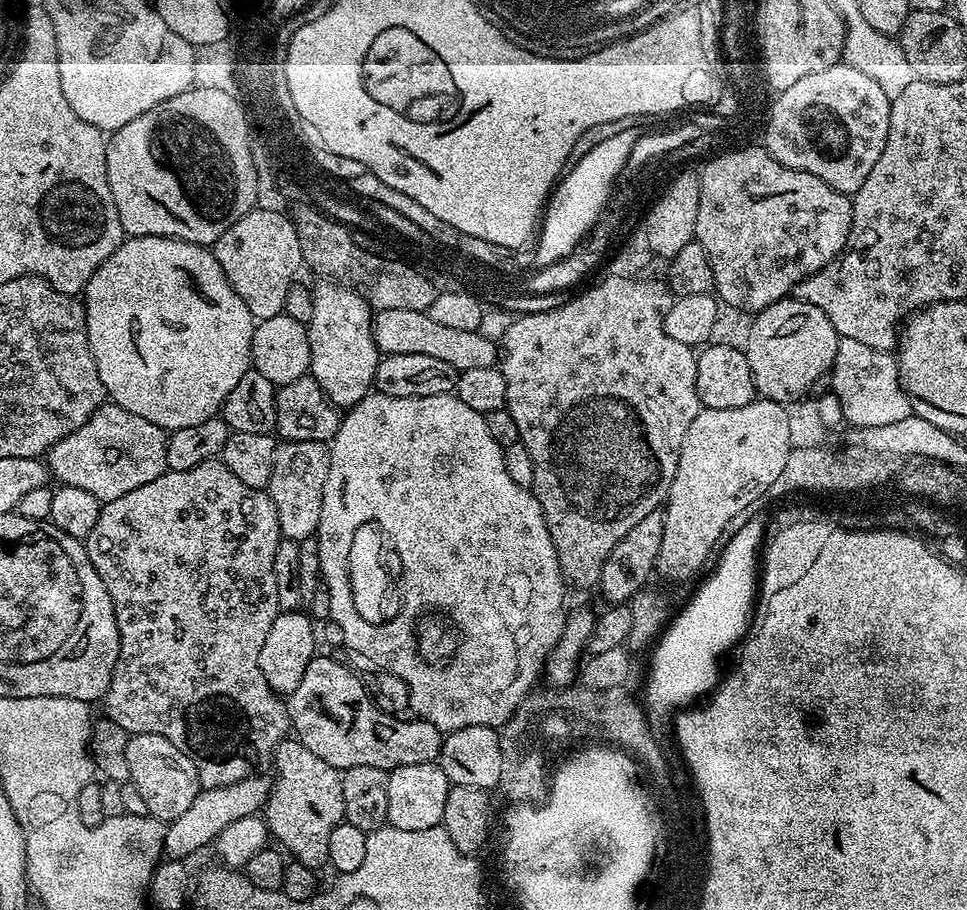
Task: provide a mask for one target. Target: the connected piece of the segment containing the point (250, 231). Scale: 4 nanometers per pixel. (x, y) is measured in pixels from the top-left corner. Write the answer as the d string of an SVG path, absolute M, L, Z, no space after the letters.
M253 208L216 240L214 251L218 266L253 318L261 321L283 313L286 294L297 283L304 264L296 227L283 211Z

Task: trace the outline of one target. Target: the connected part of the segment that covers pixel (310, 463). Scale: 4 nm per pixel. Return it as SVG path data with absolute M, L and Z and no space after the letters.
M325 442L277 443L274 450L274 470L270 470L267 486L268 497L278 510L280 535L285 540L297 542L316 535L316 527L322 518L322 494L326 486L326 474L330 474L329 445Z

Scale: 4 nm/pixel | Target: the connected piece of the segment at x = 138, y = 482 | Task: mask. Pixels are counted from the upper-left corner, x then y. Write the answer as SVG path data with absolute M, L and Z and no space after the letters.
M105 402L85 424L48 449L46 463L53 481L78 486L78 490L87 490L94 498L107 502L122 498L122 494L130 494L130 490L138 490L138 486L146 486L146 482L154 482L154 478L167 472L167 445L165 429L138 418L138 414L130 414L130 410L122 410L122 406Z

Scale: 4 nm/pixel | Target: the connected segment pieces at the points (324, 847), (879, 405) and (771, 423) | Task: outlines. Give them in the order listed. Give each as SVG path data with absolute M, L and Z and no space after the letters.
M295 738L280 741L275 760L276 780L274 776L268 789L268 801L262 809L268 835L295 863L323 869L322 866L328 864L330 833L334 826L344 823L341 769L322 762L314 750Z
M841 336L835 362L830 369L831 376L830 390L840 402L843 421L858 426L857 429L894 424L913 415L909 398L900 388L899 361L893 353L876 350L854 338Z
M757 398L746 406L733 406L731 410L701 407L694 422L690 422L690 430L686 430L686 438L682 438L678 470L674 474L674 482L670 482L668 498L662 508L662 550L655 567L658 576L660 572L662 579L673 580L676 584L690 579L707 562L712 547L717 543L716 548L721 543L724 527L735 516L743 517L759 496L767 497L774 478L782 474L782 466L786 466L786 458L792 449L787 410L783 404Z

